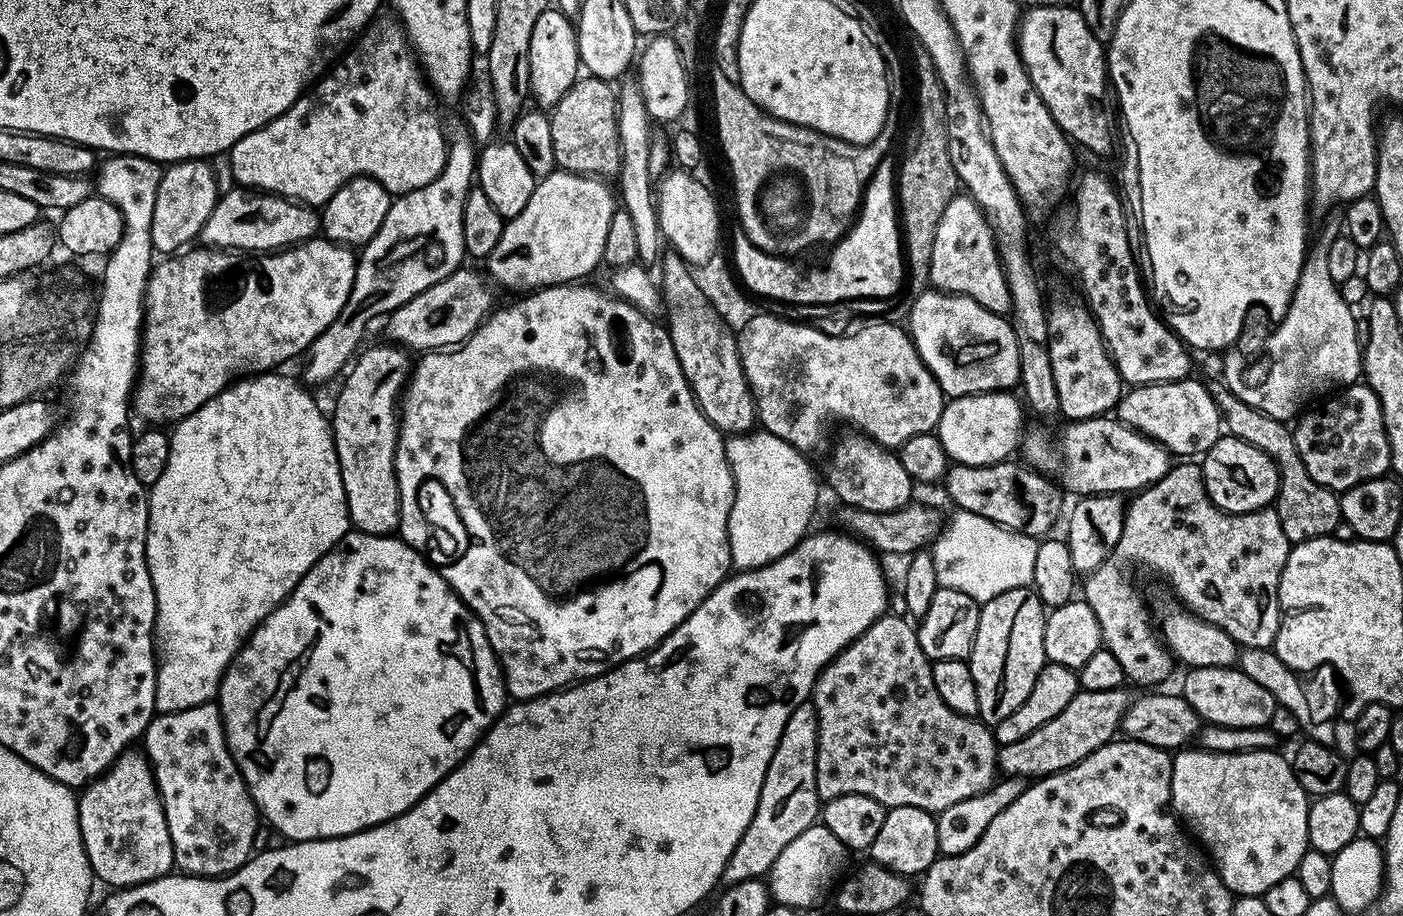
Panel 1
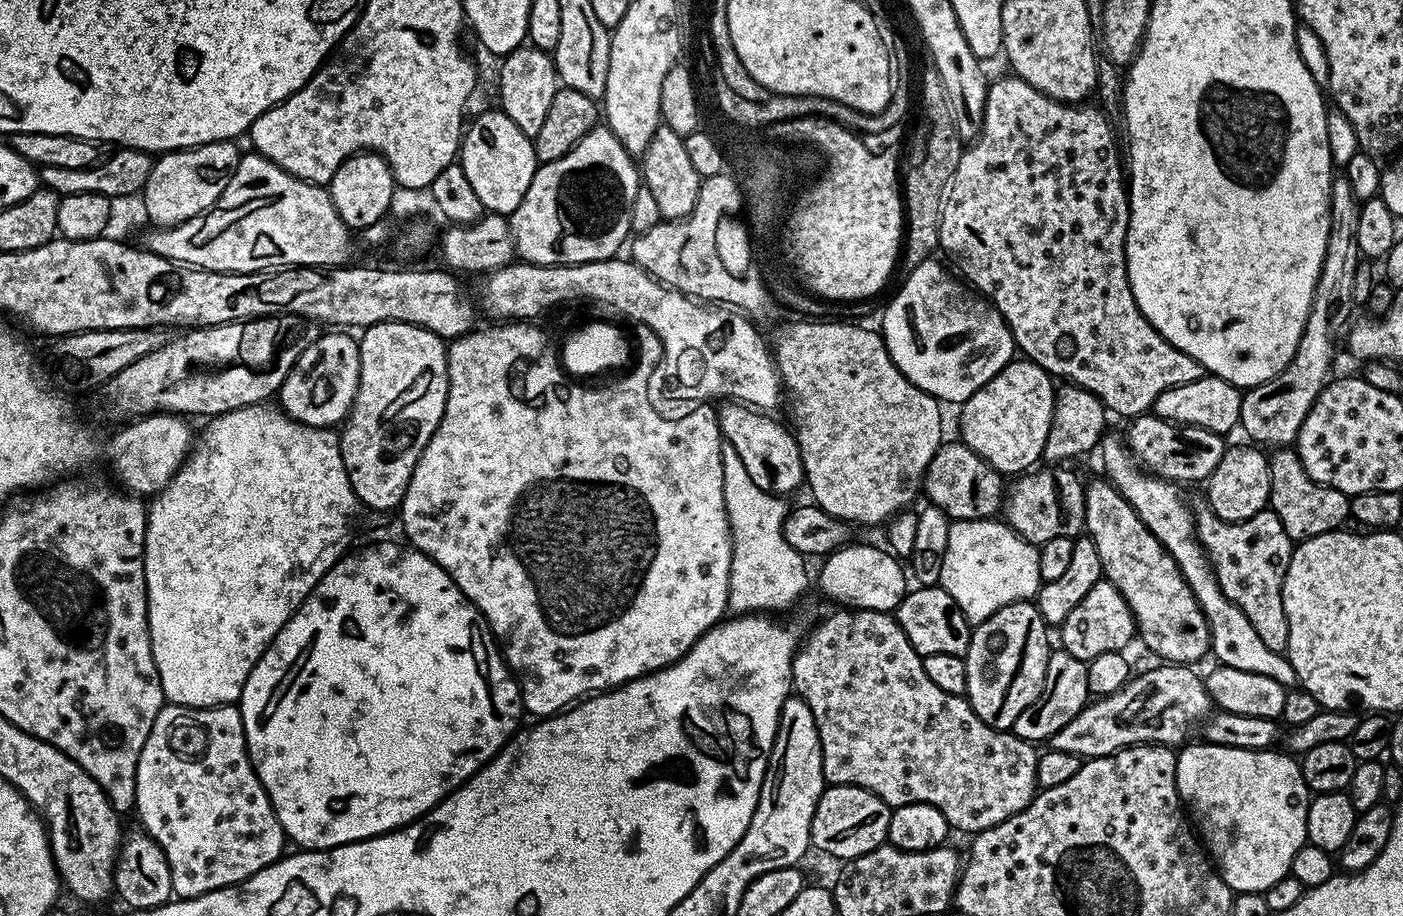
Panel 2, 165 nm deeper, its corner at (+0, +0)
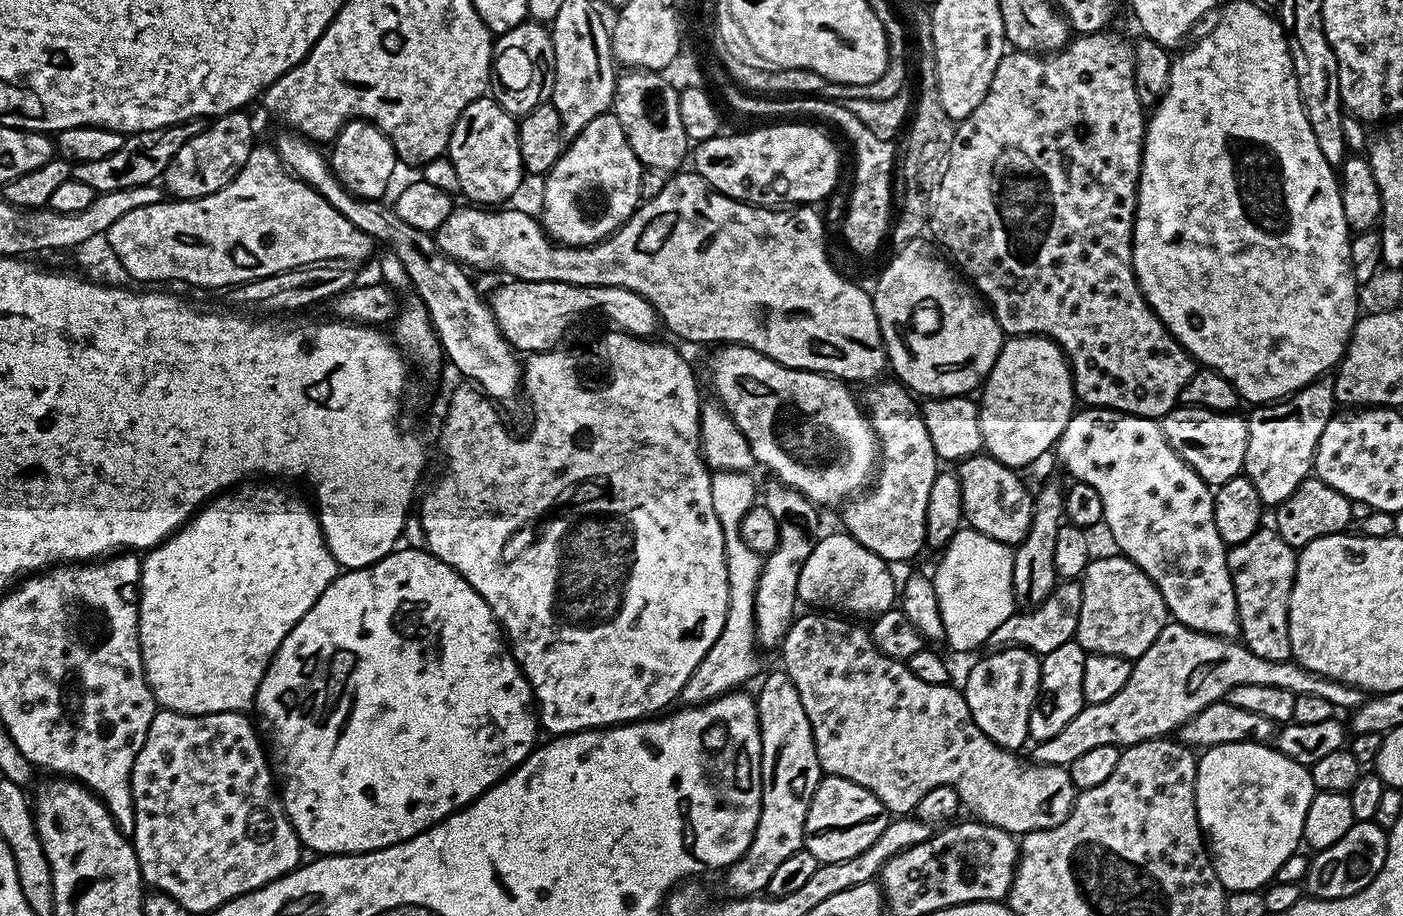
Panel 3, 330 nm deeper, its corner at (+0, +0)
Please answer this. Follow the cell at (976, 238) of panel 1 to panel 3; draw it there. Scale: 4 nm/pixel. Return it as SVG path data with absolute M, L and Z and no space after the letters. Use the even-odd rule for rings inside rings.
M1107 31L1080 34L1069 39L1059 52L1051 54L1005 51L1004 57L998 62L998 70L994 70L994 78L990 78L990 90L986 98L978 102L978 110L956 124L948 164L944 167L942 182L932 201L930 232L933 232L931 235L935 243L945 248L943 251L951 257L955 267L990 305L1001 332L1009 337L1046 336L1062 349L1064 357L1068 359L1068 367L1072 369L1075 399L1081 405L1113 408L1116 412L1159 421L1171 408L1177 407L1182 386L1186 386L1192 377L1194 361L1170 335L1168 327L1156 317L1155 310L1146 302L1144 291L1140 289L1132 268L1132 231L1136 221L1136 195L1144 153L1146 109L1138 102L1138 90L1134 90L1133 45L1127 44L1120 36L1114 38L1108 35Z

